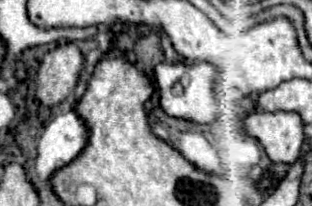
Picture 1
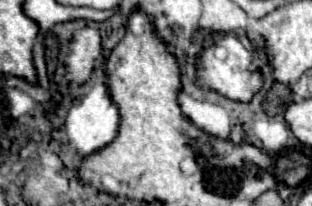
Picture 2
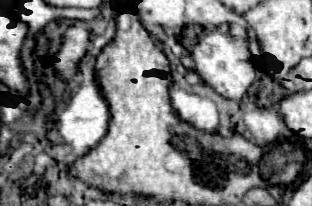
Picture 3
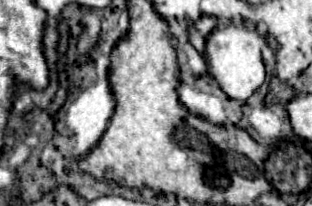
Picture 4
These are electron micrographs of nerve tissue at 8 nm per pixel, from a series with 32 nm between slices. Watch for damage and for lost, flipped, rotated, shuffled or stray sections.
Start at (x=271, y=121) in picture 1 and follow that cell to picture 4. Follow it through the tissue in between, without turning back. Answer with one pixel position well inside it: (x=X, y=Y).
(x=311, y=115)

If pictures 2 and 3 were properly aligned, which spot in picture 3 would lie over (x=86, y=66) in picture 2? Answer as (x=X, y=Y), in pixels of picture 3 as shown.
(x=71, y=66)

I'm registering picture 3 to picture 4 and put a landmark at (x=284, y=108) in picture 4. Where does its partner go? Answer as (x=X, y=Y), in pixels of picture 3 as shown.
(x=281, y=107)

